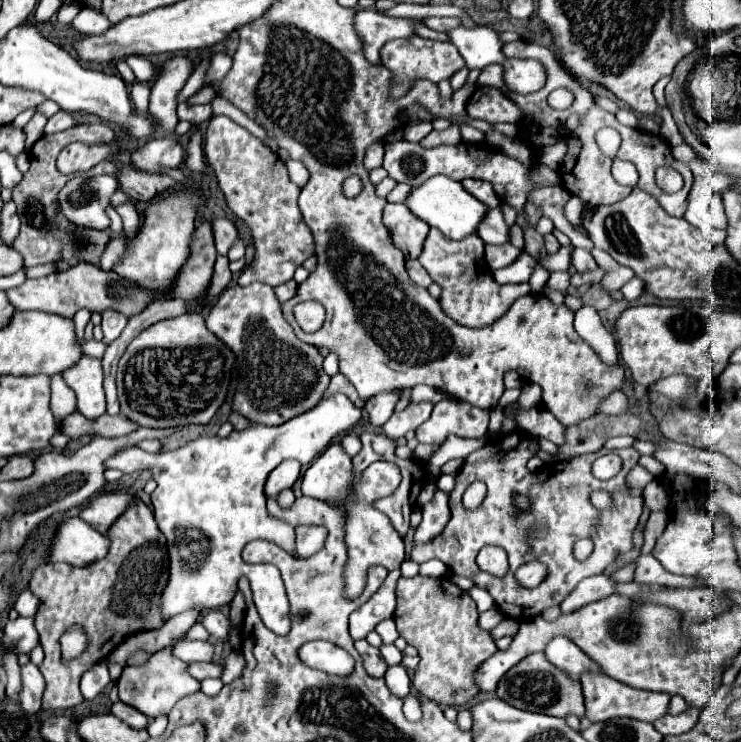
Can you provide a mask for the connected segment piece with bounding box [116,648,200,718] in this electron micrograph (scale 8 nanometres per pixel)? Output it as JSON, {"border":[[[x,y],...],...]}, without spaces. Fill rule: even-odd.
{"border":[[[160,650],[152,656],[150,664],[144,664],[142,668],[138,666],[126,666],[120,680],[116,682],[118,686],[118,694],[120,700],[126,702],[128,706],[134,706],[136,710],[140,710],[142,714],[146,714],[148,718],[154,718],[158,714],[168,714],[172,710],[172,706],[186,694],[194,694],[200,690],[200,682],[196,682],[194,678],[190,678],[190,674],[186,672],[186,662],[174,658],[170,654],[170,650]]]}

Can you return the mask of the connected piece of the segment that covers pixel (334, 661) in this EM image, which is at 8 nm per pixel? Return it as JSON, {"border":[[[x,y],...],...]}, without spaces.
{"border":[[[316,640],[316,642],[308,642],[298,650],[298,658],[308,666],[308,668],[316,668],[328,674],[350,674],[354,660],[352,656],[334,646],[332,642],[324,642],[324,640]]]}

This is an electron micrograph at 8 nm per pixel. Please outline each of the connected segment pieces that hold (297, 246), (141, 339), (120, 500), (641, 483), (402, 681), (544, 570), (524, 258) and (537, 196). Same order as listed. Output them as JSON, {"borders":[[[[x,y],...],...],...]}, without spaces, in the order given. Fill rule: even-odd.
{"borders":[[[[214,116],[210,120],[204,152],[216,172],[228,208],[244,220],[254,240],[254,260],[242,270],[238,284],[248,286],[252,282],[264,282],[268,286],[278,286],[292,280],[294,270],[314,254],[314,240],[298,210],[300,188],[290,182],[284,160],[228,116]]],[[[182,314],[142,330],[120,358],[116,386],[122,414],[144,428],[208,424],[222,406],[232,378],[234,354],[208,332],[200,314]]],[[[104,492],[90,500],[88,506],[84,506],[78,514],[86,524],[90,524],[98,532],[106,532],[110,528],[110,522],[114,522],[130,504],[132,494],[116,494],[116,492]]],[[[634,466],[630,472],[628,472],[628,476],[626,476],[626,484],[630,486],[630,488],[644,488],[648,482],[652,482],[654,480],[654,476],[648,472],[648,470],[644,470],[642,466]]],[[[402,664],[398,666],[390,666],[388,672],[384,674],[384,680],[388,684],[390,690],[396,692],[396,696],[408,696],[410,694],[410,678],[408,678],[408,672]]],[[[526,562],[516,570],[516,580],[518,584],[526,586],[526,588],[536,588],[548,574],[548,566],[542,562]]],[[[522,254],[520,260],[516,260],[514,264],[506,266],[504,270],[494,272],[494,280],[498,280],[498,284],[518,284],[518,282],[528,282],[534,268],[536,268],[536,260],[532,260],[530,254]]],[[[554,186],[554,188],[536,188],[528,194],[528,202],[538,206],[542,216],[550,218],[554,226],[570,226],[568,220],[562,214],[564,202],[570,198],[570,192],[566,192],[564,186]]]]}

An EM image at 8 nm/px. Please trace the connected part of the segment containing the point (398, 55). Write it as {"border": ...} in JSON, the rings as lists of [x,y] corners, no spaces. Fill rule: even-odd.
{"border":[[[408,36],[402,40],[388,40],[380,50],[380,60],[393,74],[390,96],[394,96],[394,98],[400,98],[406,94],[416,79],[426,79],[438,84],[440,80],[450,78],[454,72],[458,72],[460,68],[466,66],[464,60],[454,50],[454,44],[424,40],[420,36]]]}

